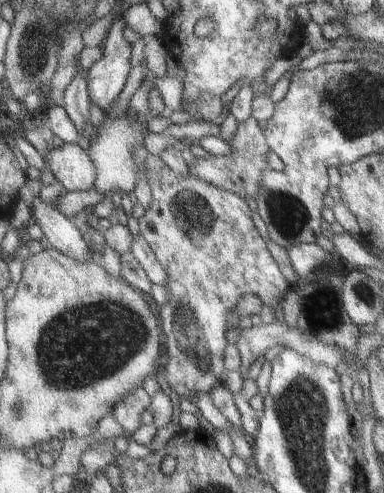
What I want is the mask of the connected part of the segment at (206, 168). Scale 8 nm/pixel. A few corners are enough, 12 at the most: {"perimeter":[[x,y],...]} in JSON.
{"perimeter":[[252,117],[238,122],[226,155],[203,154],[188,175],[255,198],[269,151]]}

